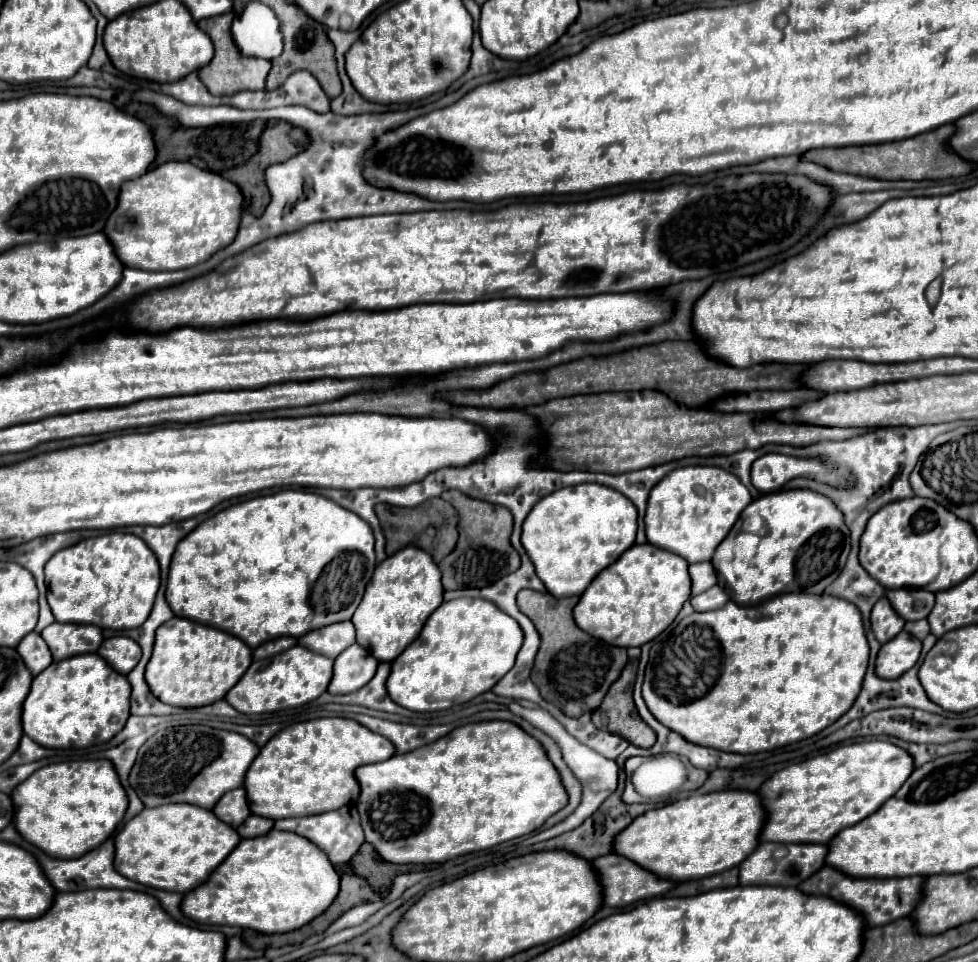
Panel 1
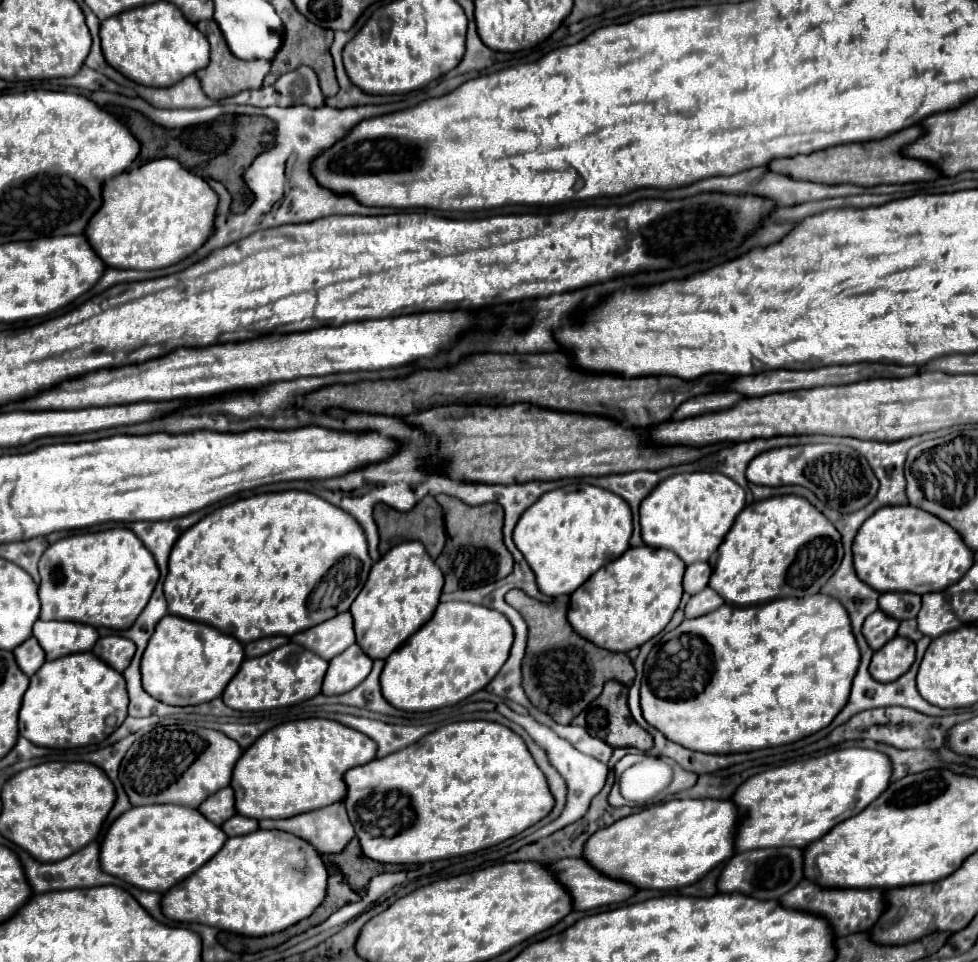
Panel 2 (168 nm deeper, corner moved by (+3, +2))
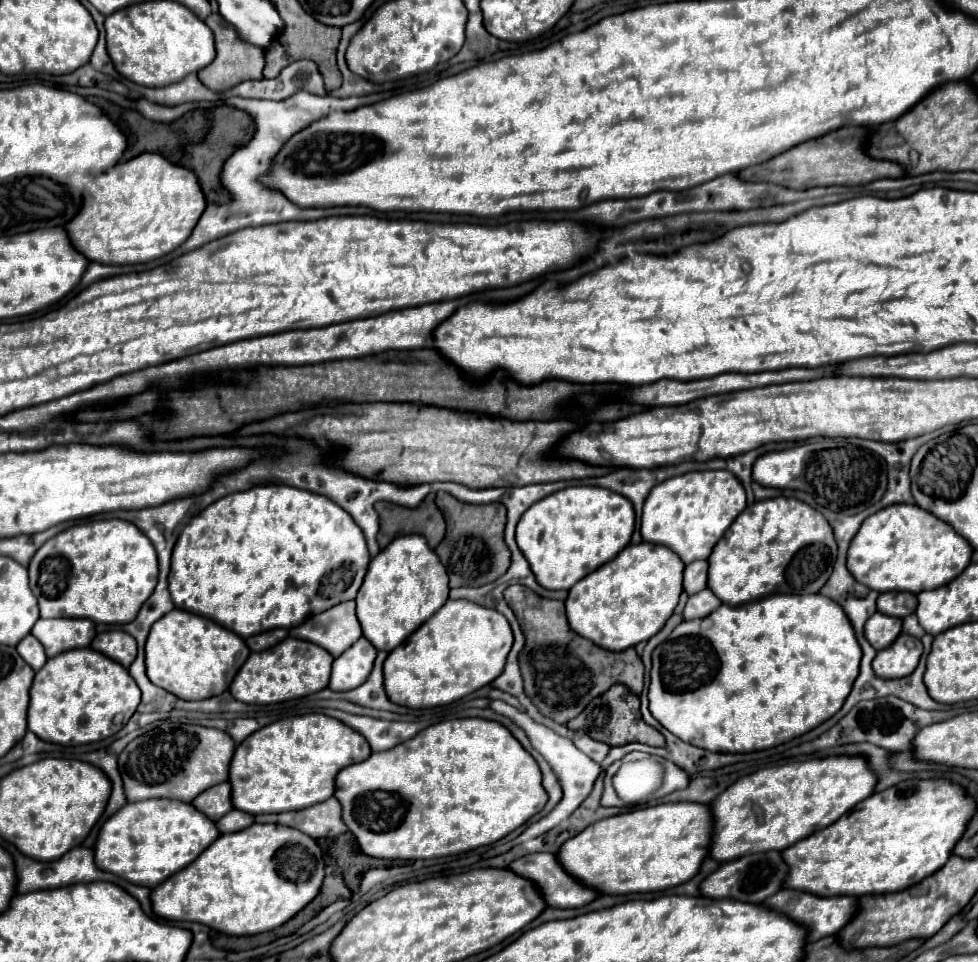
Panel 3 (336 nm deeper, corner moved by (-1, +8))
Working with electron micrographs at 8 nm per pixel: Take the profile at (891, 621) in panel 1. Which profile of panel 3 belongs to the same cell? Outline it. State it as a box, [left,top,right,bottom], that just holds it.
[866,612,902,650]

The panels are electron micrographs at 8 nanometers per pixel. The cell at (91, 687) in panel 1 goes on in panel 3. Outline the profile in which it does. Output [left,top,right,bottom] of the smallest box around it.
[28,648,140,746]

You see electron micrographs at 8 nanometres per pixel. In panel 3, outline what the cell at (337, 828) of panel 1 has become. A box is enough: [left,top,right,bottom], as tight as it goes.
[254,796,346,838]

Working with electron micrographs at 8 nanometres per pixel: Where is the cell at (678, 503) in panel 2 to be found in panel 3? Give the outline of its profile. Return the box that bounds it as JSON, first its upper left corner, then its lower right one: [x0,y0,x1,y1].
[642,470,746,564]

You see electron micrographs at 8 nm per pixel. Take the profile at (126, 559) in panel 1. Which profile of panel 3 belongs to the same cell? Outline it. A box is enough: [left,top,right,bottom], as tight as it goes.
[28,520,158,624]

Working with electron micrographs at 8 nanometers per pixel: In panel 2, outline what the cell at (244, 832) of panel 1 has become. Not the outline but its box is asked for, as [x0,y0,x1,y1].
[222,814,258,836]

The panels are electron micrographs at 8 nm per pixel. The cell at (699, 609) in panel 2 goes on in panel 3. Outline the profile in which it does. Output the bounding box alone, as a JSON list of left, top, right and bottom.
[684,590,722,620]

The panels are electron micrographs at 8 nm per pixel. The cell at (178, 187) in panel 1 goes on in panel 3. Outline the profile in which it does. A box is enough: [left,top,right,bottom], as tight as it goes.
[64,152,206,264]

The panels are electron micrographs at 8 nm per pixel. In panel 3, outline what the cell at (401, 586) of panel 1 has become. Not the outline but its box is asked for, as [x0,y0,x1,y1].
[356,534,448,652]

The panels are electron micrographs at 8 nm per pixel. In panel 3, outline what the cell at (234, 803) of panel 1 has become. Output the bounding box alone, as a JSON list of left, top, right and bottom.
[192,782,232,822]

